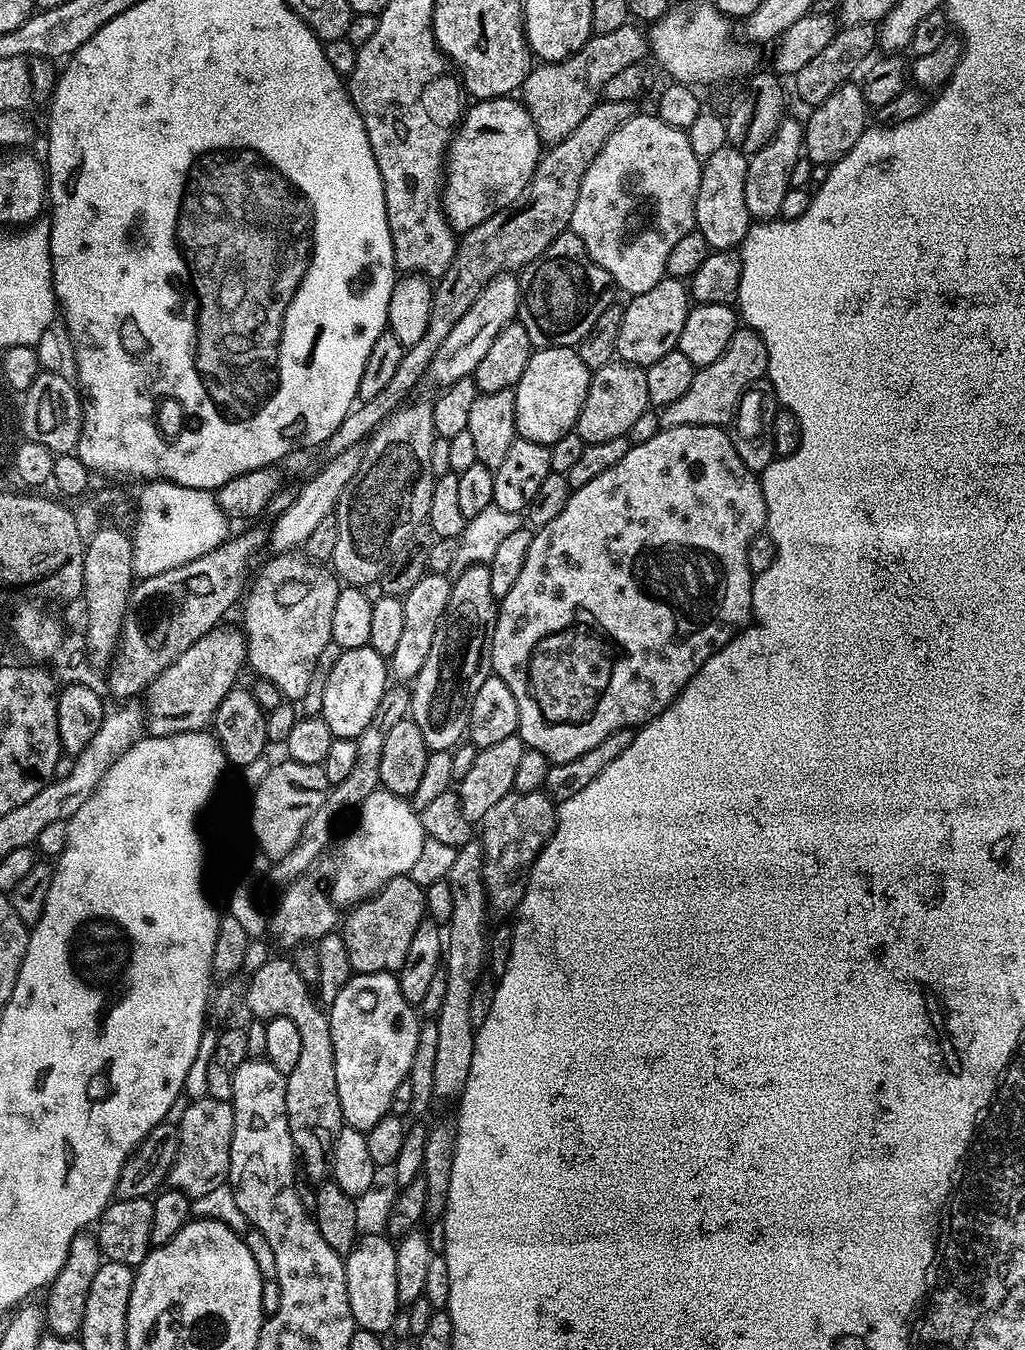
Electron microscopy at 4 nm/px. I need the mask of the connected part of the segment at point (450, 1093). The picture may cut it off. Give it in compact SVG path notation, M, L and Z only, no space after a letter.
M474 838L466 846L457 848L454 866L450 866L447 881L454 902L454 914L446 925L446 994L434 1017L438 1026L438 1051L434 1057L432 1094L437 1101L456 1102L466 1090L466 1078L470 1078L470 1062L474 1062L476 1028L470 1022L470 1000L475 984L486 972L484 918L490 914L490 897L484 888L484 851L479 839Z

